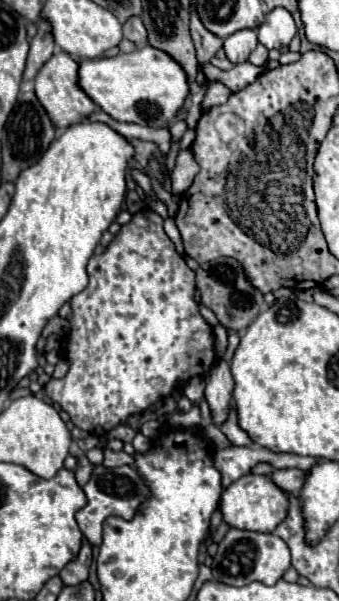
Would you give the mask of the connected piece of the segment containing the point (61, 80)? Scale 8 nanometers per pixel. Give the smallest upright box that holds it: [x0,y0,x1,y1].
[35,52,97,128]

